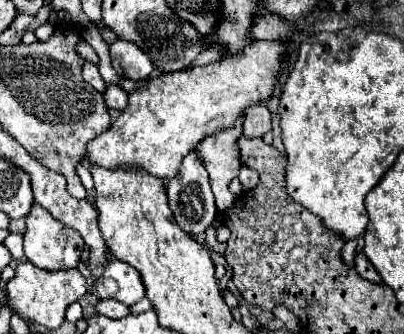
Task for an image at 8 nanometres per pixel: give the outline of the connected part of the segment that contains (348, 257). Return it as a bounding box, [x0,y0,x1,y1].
[340,241,356,267]

